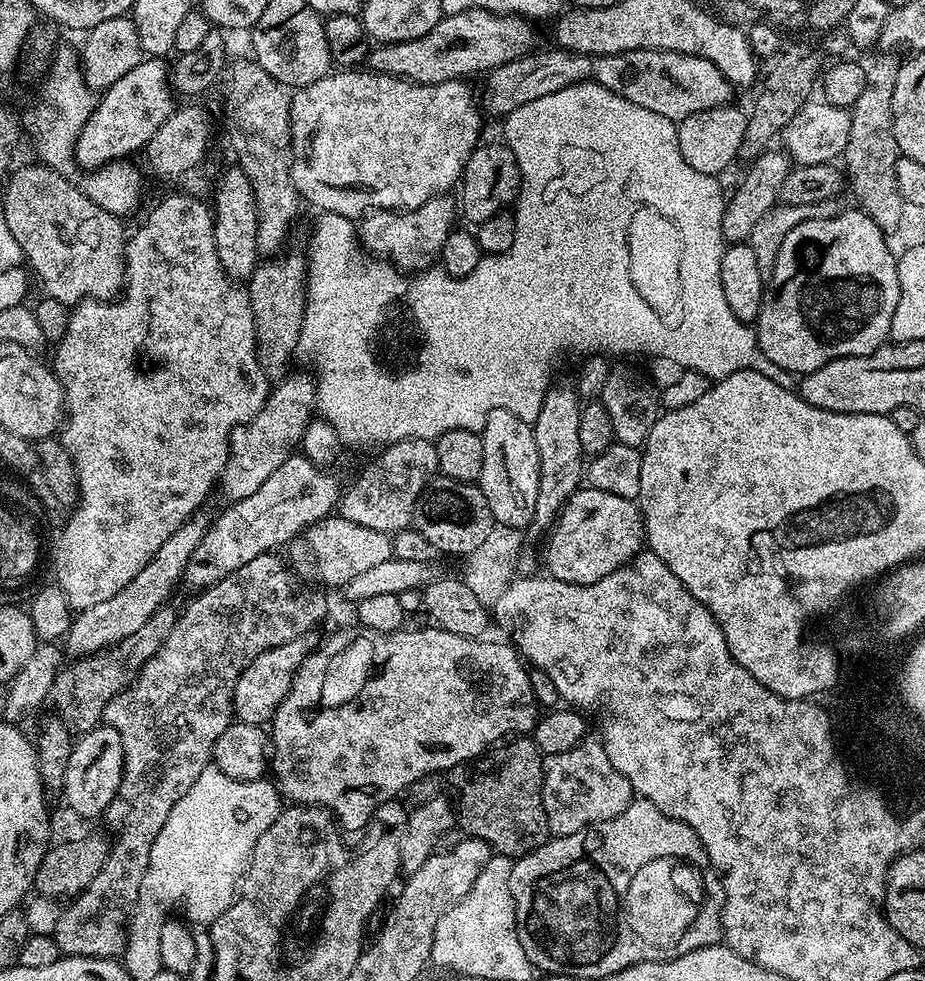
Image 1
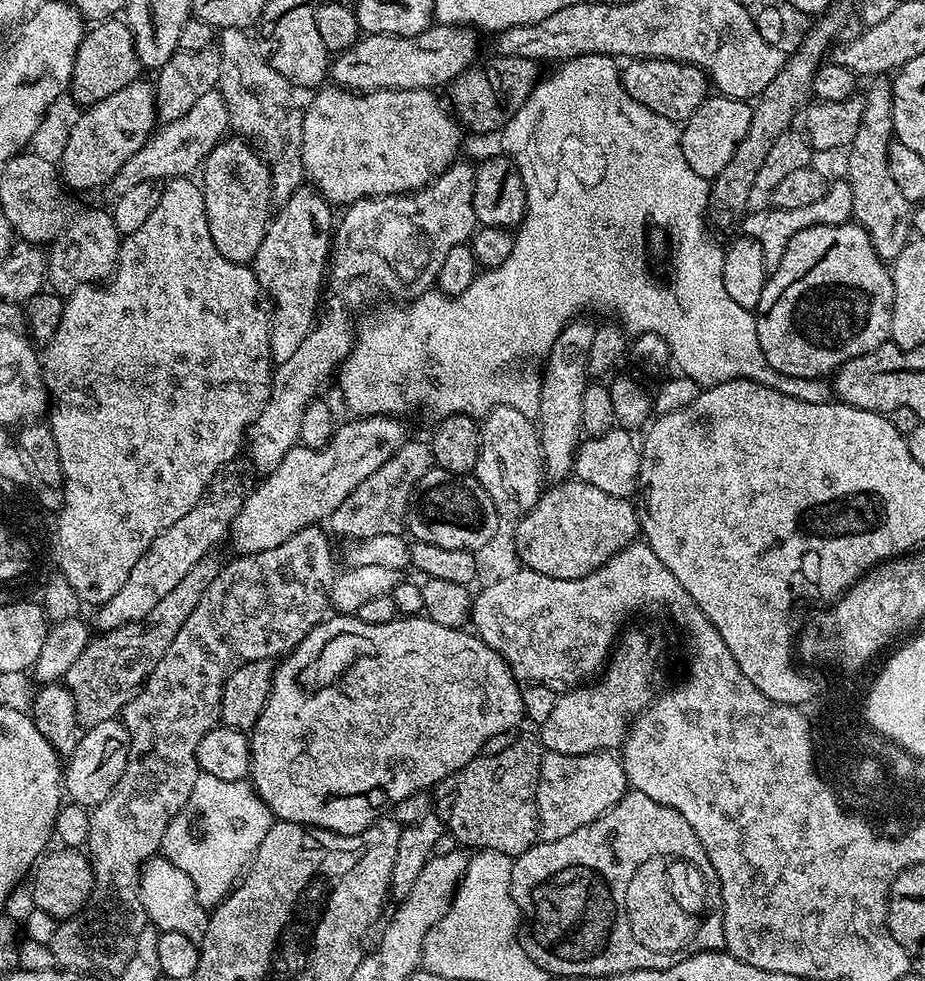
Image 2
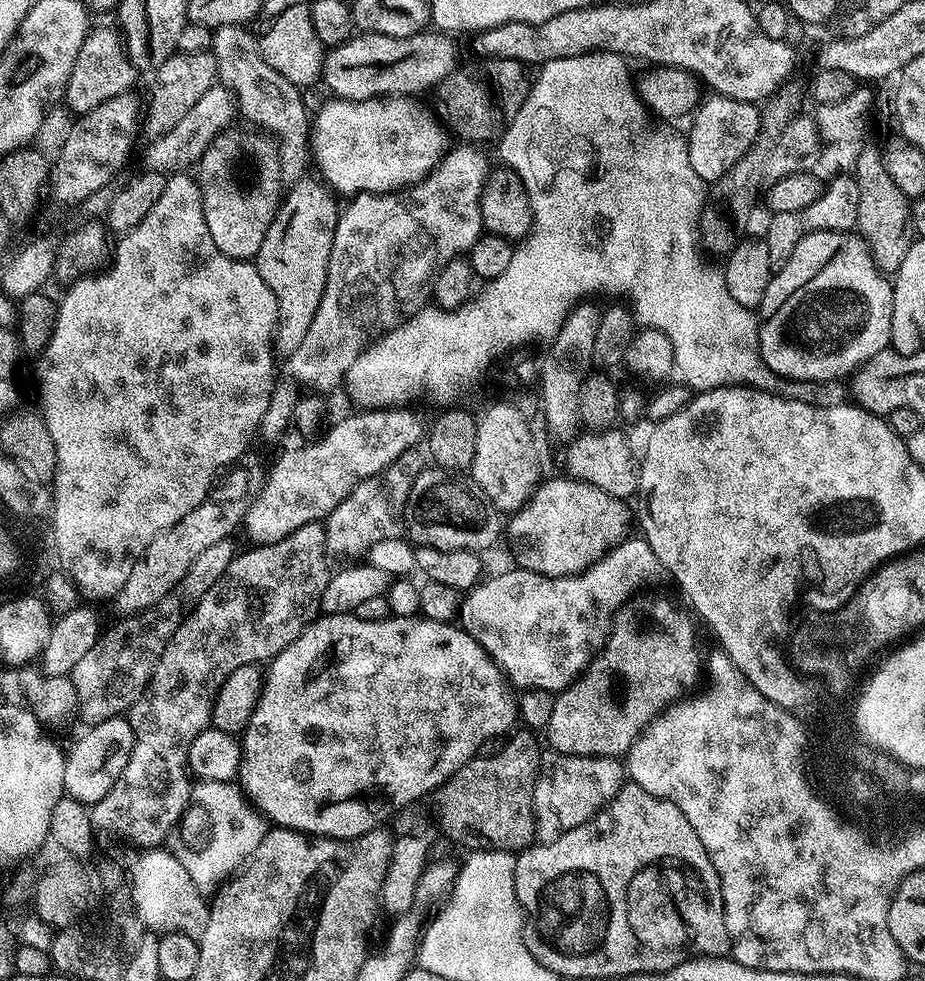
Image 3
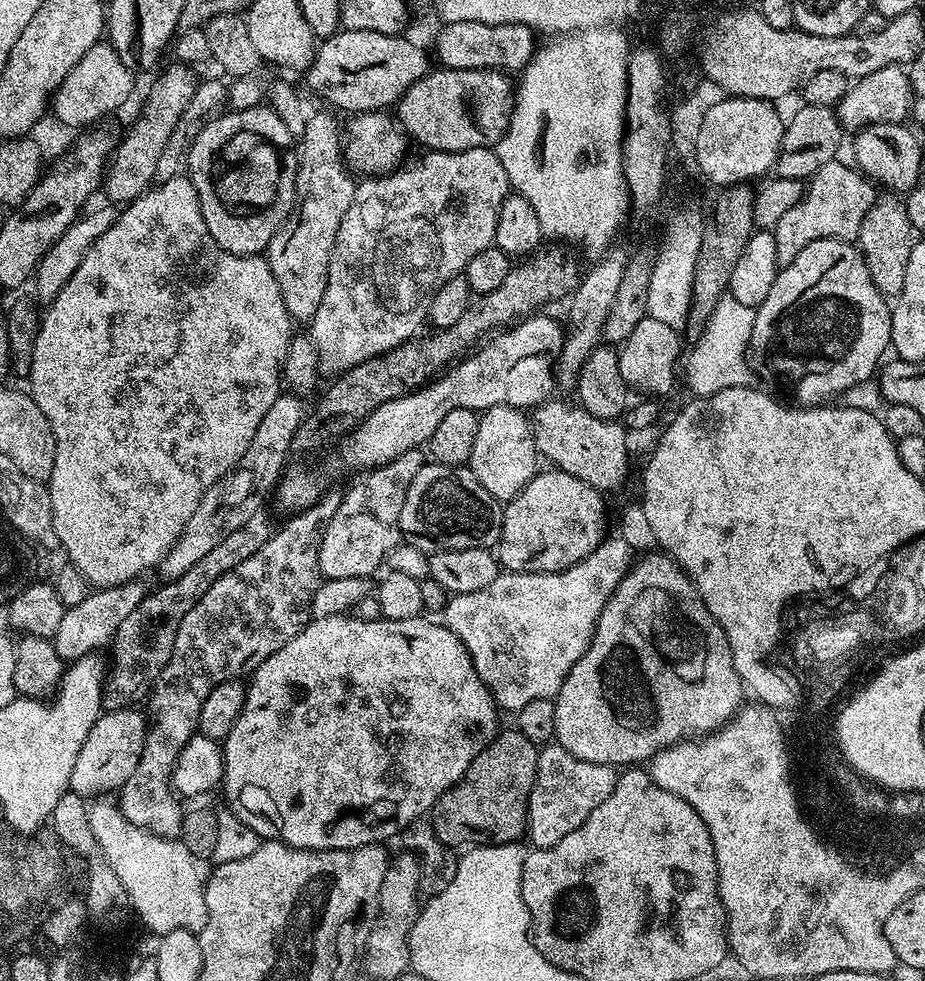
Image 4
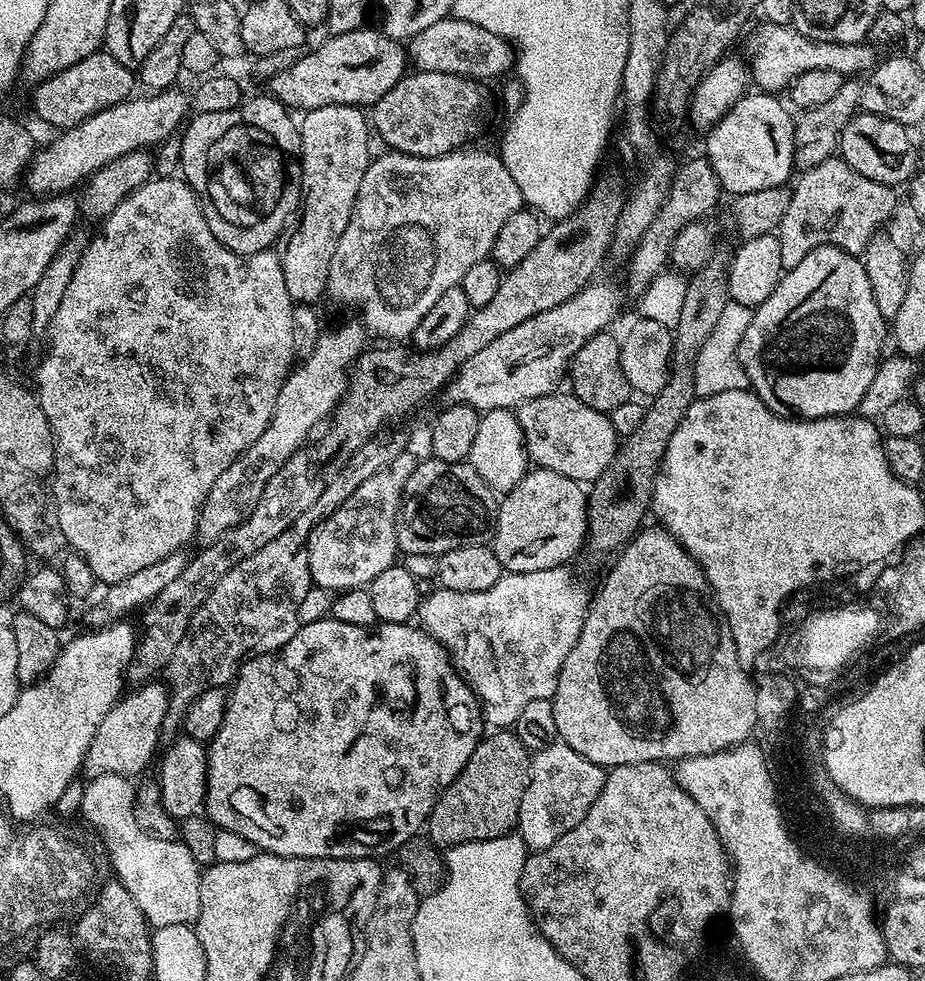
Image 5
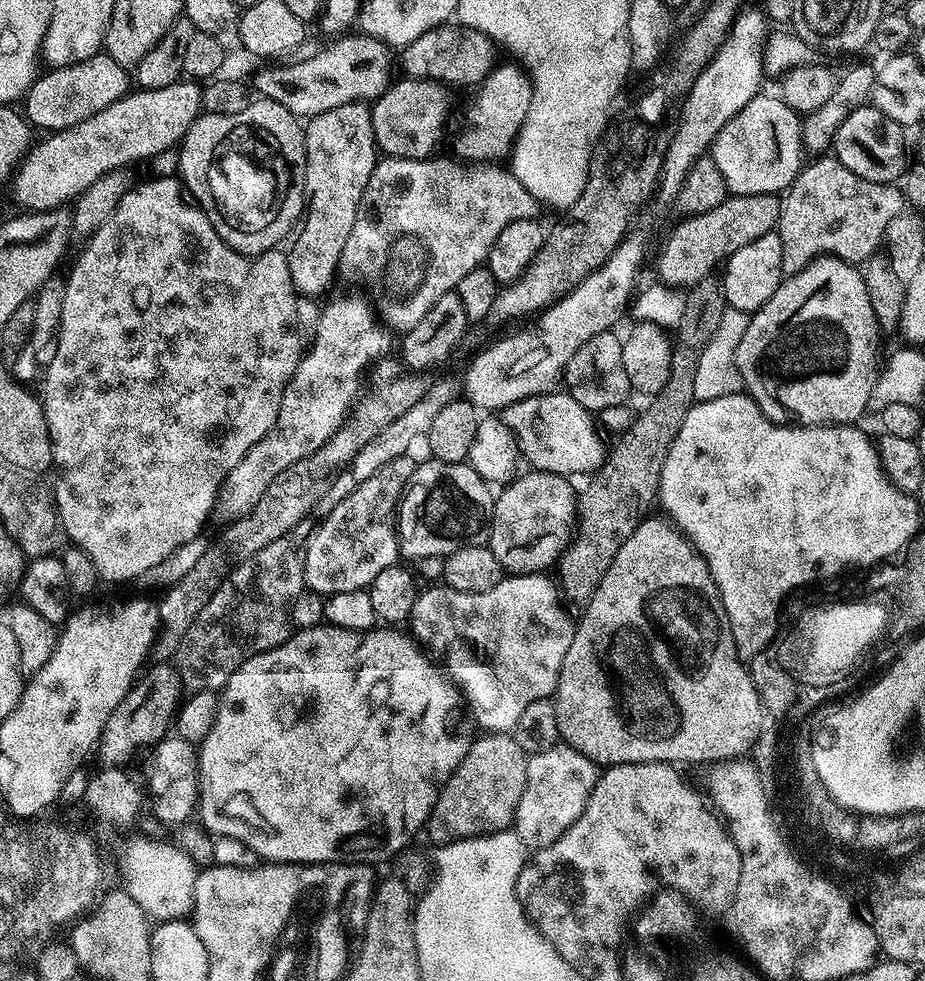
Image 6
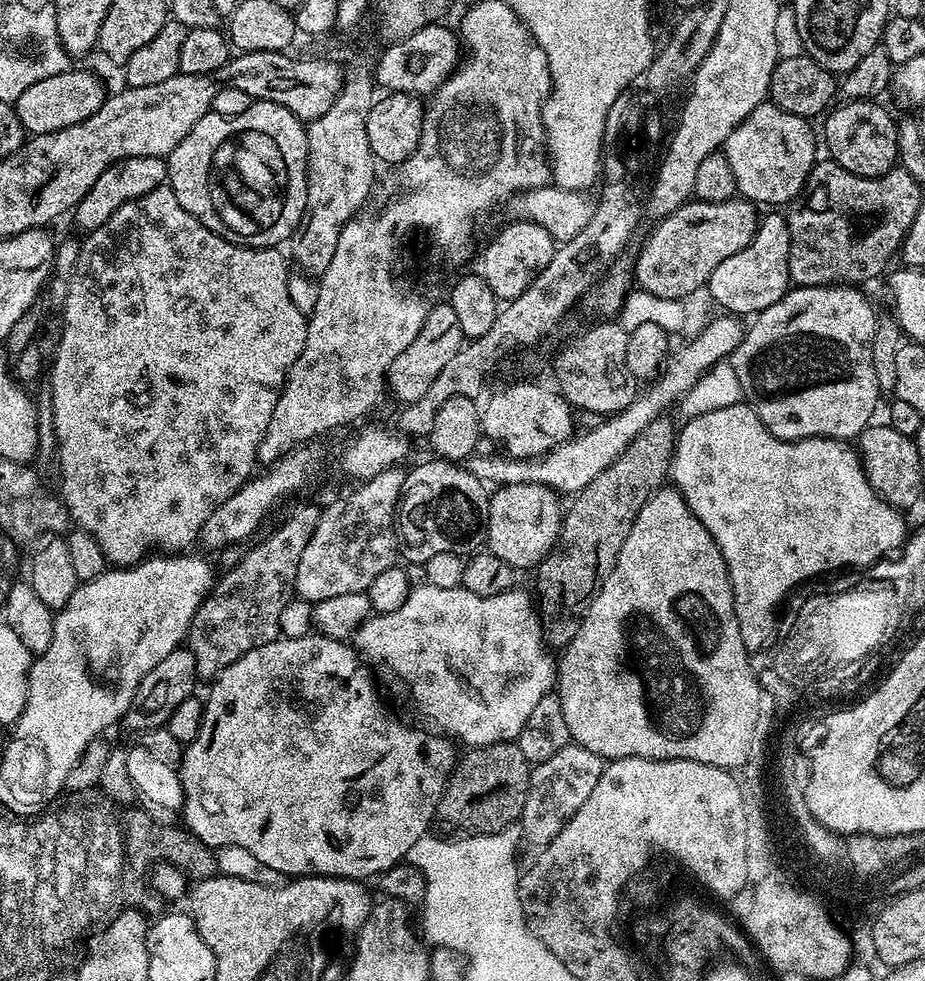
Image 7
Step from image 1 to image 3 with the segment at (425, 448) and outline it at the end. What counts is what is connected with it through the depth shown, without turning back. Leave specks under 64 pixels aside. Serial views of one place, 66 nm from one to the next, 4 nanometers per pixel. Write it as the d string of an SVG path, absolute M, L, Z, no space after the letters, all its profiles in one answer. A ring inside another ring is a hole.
M415 447L406 450L406 454L398 454L398 458L394 458L386 470L358 482L358 486L354 486L354 490L350 490L343 502L326 517L324 529L329 557L341 556L344 559L341 561L356 562L367 557L372 548L386 542L386 538L403 537L406 532L406 502L418 474L422 474L425 467L425 453Z

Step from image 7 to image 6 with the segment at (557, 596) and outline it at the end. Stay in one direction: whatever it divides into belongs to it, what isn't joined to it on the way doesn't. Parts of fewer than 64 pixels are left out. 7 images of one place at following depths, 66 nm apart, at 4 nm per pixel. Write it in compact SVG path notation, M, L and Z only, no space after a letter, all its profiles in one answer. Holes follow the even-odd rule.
M709 278L687 289L682 318L674 332L681 344L677 343L672 349L669 380L647 401L649 404L641 412L639 410L629 428L619 433L617 440L620 441L613 448L611 445L604 465L591 473L589 480L592 481L579 489L572 540L558 561L558 588L567 599L568 596L572 600L579 596L587 598L598 590L598 582L602 582L606 570L610 570L614 554L622 550L622 542L626 542L653 511L652 503L655 505L660 495L662 466L666 466L670 446L674 438L678 438L686 414L697 403L694 398L696 367L704 347L712 341L712 335L722 322L725 307L724 289L719 279Z

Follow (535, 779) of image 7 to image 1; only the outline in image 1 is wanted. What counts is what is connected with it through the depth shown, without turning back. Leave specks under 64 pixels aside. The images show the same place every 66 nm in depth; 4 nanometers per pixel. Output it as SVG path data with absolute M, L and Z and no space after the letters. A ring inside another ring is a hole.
M585 738L570 750L562 750L553 756L544 756L544 781L542 782L542 802L548 819L548 830L553 837L569 836L592 824L618 818L622 810L632 803L634 793L628 779L610 762L603 743L599 739Z

